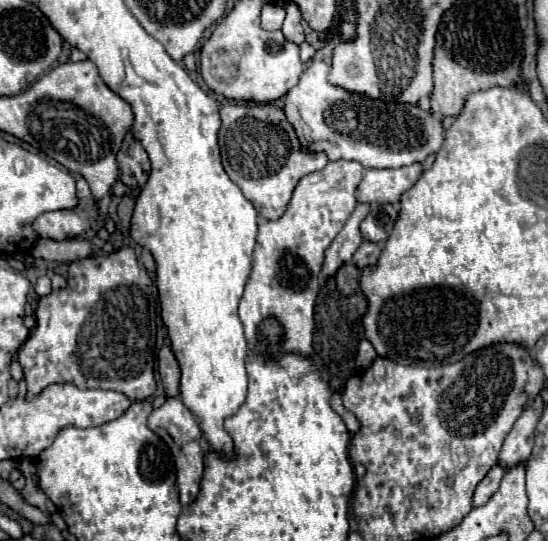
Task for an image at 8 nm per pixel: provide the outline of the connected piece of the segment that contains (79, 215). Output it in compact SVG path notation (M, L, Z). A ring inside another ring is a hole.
M83 176L77 178L77 194L79 194L79 206L75 210L47 212L33 222L33 230L39 234L39 238L49 238L49 240L75 238L95 222L97 204Z

